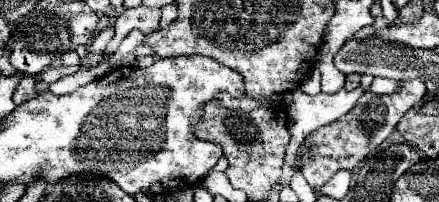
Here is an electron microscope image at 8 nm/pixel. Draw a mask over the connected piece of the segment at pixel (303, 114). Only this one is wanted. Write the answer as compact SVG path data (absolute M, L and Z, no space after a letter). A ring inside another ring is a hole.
M357 87L353 91L341 89L333 95L319 93L315 97L309 97L309 95L305 95L297 89L293 93L293 105L291 105L289 115L287 115L287 127L289 127L289 133L291 133L291 143L287 145L285 161L287 163L297 163L295 153L299 151L303 139L311 131L343 117L357 103L357 99L363 93L365 93L365 89Z

